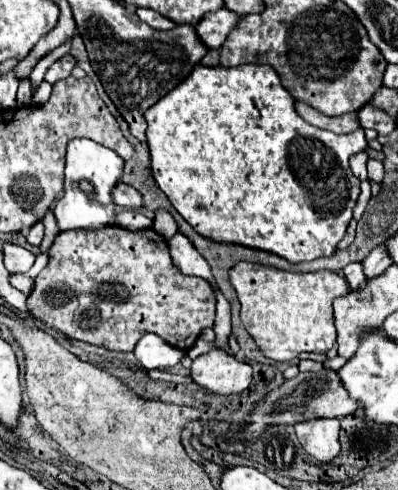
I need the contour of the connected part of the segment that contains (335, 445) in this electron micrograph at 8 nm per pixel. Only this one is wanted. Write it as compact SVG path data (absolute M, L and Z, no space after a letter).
M311 419L295 425L295 433L303 449L321 463L333 461L339 451L339 419Z

